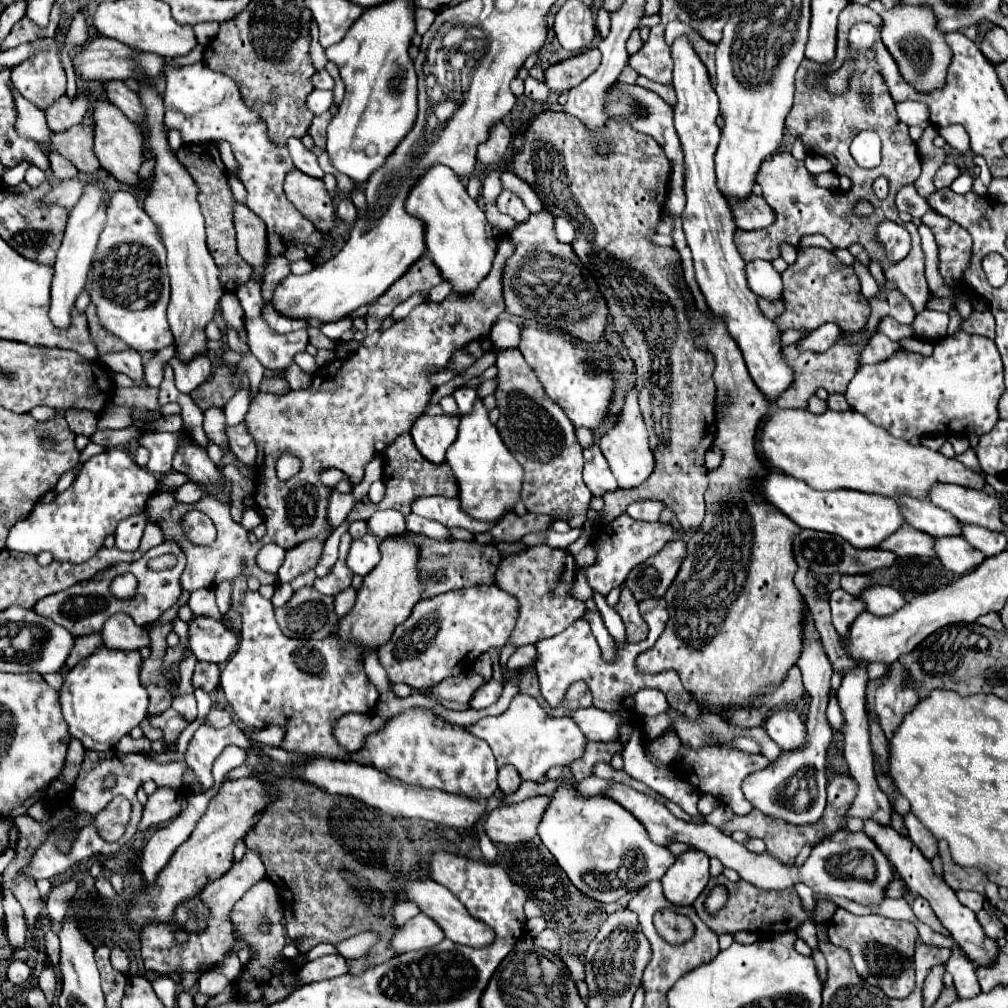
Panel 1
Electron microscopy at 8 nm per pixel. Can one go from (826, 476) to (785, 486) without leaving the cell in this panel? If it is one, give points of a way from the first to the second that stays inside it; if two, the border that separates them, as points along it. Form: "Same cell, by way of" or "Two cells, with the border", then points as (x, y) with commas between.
Two cells, with the border (770, 470), (791, 475), (817, 490), (853, 489), (854, 491), (858, 490), (864, 493), (875, 493), (884, 497), (895, 498)

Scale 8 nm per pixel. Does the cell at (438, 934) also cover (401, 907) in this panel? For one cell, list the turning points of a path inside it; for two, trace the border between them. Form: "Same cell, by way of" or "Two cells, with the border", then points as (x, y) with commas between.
Two cells, with the border (395, 928), (401, 927), (402, 925), (404, 925), (404, 923), (407, 923), (410, 919), (412, 919), (412, 917), (416, 917), (416, 915), (420, 914)

